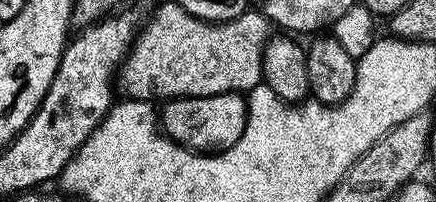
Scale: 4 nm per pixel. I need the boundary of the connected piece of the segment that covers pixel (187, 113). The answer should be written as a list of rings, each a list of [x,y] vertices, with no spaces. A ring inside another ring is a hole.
[[[228,91],[222,95],[211,97],[191,97],[190,99],[170,99],[159,111],[159,126],[178,143],[198,153],[220,153],[231,149],[239,137],[243,137],[243,129],[247,121],[247,99],[244,94]]]

